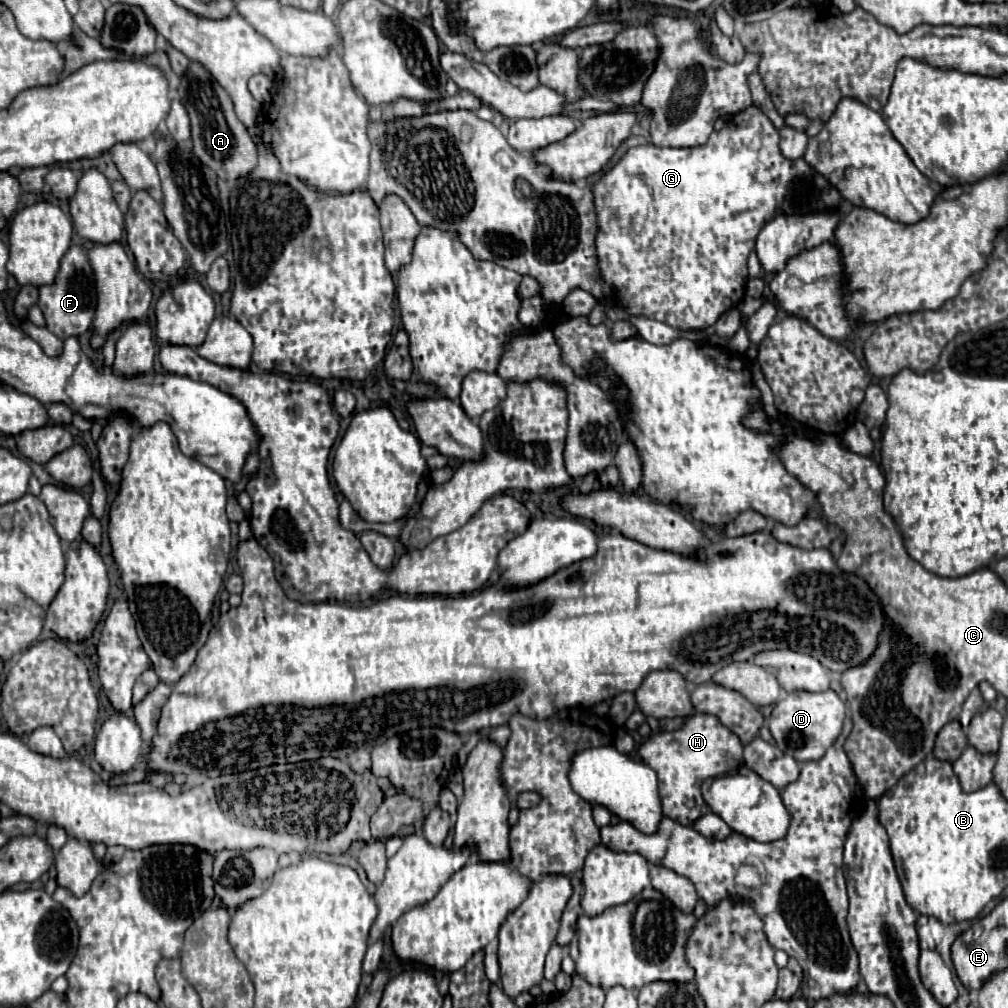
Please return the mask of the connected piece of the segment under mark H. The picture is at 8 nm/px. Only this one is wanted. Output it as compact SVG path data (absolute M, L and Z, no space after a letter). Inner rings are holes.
M692 713L690 717L686 717L680 729L672 733L662 731L652 735L638 747L636 759L644 761L650 769L656 771L662 793L662 813L666 817L688 827L694 823L692 827L708 839L726 839L732 833L732 829L716 813L708 813L710 809L700 793L700 785L706 777L732 773L744 765L740 739L724 725L720 725L714 715Z

